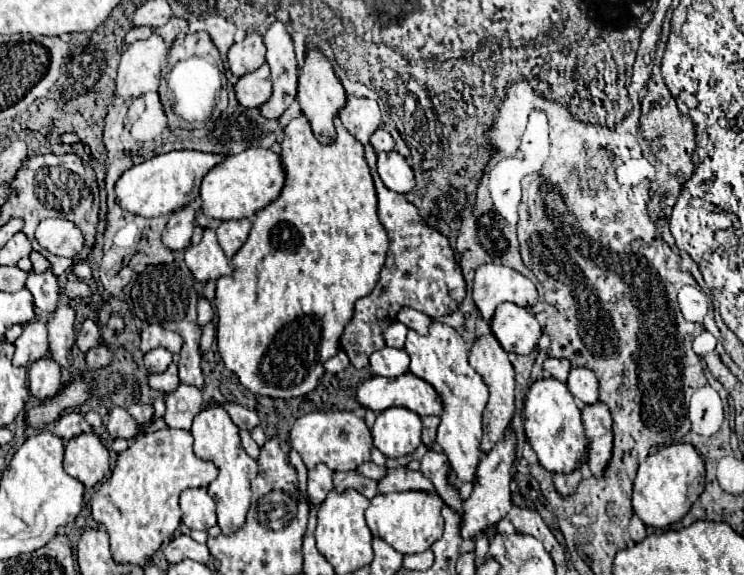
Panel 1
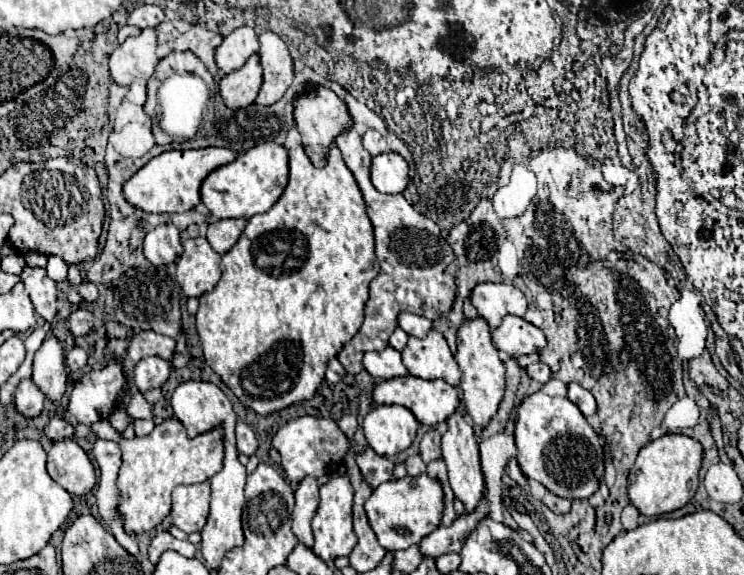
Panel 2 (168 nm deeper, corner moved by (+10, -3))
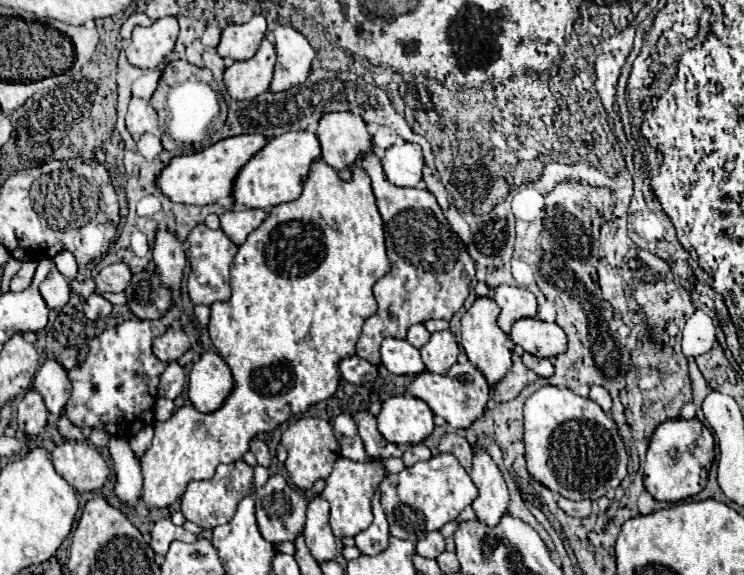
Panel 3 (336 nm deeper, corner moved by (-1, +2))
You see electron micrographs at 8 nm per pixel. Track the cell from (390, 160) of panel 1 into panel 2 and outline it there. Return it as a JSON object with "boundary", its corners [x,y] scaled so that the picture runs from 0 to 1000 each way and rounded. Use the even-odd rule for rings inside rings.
{"boundary":[[[517,264],[517,268],[501,271],[499,317],[515,337],[542,334],[550,320],[550,303],[547,299],[550,299],[547,282],[531,264]]]}

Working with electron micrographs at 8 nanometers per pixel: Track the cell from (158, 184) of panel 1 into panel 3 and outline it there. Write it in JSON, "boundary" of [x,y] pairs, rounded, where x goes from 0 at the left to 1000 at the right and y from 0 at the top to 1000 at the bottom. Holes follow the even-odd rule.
{"boundary":[[[317,235],[298,242],[280,259],[261,266],[261,270],[245,270],[234,273],[228,287],[212,304],[212,322],[220,339],[226,339],[237,353],[255,353],[255,357],[280,357],[290,353],[298,343],[306,343],[312,336],[315,311],[320,297],[344,270],[355,252],[360,249],[358,235]]]}

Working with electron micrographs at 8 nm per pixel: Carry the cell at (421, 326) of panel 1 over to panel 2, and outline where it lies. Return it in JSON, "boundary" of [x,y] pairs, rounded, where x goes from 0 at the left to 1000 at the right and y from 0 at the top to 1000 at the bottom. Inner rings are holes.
{"boundary":[[[539,543],[536,546],[536,570],[544,574],[550,584],[560,584],[569,588],[577,574],[579,574],[579,560],[569,550],[558,550],[550,543]]]}

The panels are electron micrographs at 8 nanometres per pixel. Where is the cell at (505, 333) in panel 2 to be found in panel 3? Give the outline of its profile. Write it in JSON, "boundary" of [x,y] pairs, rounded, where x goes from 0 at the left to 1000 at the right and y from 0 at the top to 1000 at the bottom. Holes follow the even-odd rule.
{"boundary":[[[720,551],[694,558],[685,586],[704,610],[734,624],[755,617],[763,600],[761,579],[747,562],[731,562]]]}

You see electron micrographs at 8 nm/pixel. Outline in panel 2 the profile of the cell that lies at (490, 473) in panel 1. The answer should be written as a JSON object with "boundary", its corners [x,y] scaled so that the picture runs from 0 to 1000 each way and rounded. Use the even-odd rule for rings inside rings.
{"boundary":[[[655,863],[647,866],[641,883],[630,894],[620,894],[609,904],[606,915],[587,915],[577,932],[571,932],[563,946],[569,967],[595,967],[603,960],[617,960],[622,943],[630,936],[630,929],[644,915],[649,901],[657,897],[657,870]]]}

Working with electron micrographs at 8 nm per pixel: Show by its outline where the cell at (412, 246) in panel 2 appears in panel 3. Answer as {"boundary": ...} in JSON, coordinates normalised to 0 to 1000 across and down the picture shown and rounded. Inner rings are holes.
{"boundary":[[[500,266],[484,280],[484,290],[497,304],[508,367],[516,381],[519,433],[527,468],[503,496],[508,541],[487,572],[481,590],[481,617],[500,635],[511,631],[511,597],[519,586],[546,590],[548,569],[573,562],[575,555],[599,555],[624,530],[632,492],[640,478],[640,457],[629,443],[624,419],[608,402],[594,374],[586,343],[575,329],[538,329],[527,322],[513,294],[511,277]]]}

